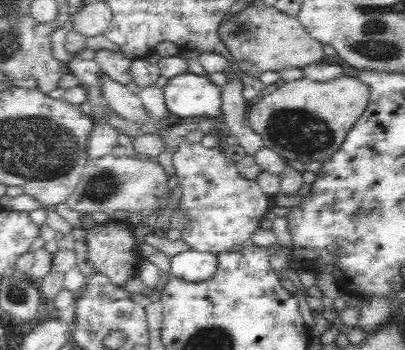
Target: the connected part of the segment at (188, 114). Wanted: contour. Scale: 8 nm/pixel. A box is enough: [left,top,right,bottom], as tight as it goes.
[163,74,222,118]

